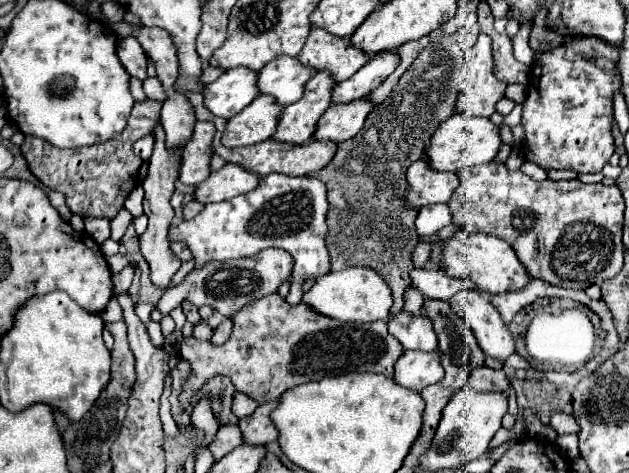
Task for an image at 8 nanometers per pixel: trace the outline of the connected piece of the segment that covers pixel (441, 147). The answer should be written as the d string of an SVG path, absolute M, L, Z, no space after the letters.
M456 112L448 120L444 120L444 124L436 128L430 142L424 148L424 158L428 166L436 172L458 172L460 168L470 168L476 164L492 162L500 146L502 142L500 142L498 126L494 126L488 118L462 116Z

